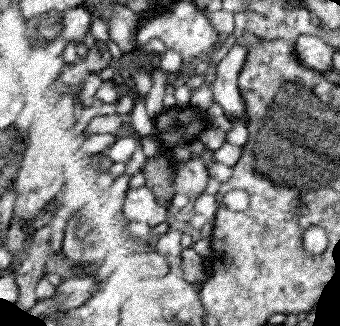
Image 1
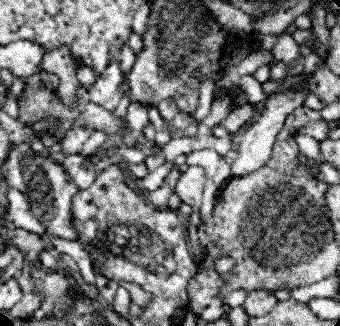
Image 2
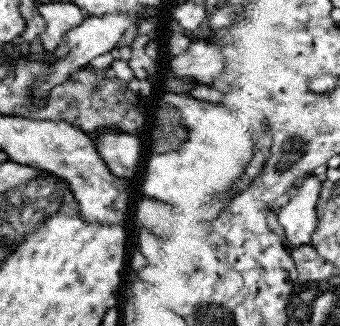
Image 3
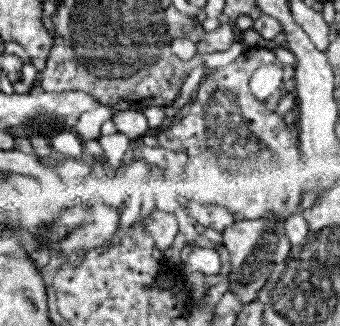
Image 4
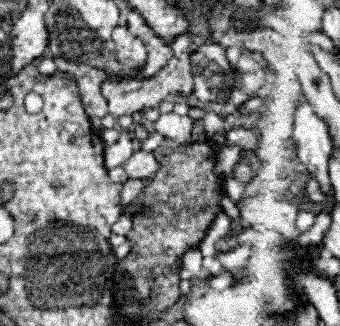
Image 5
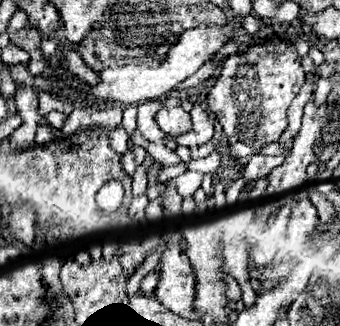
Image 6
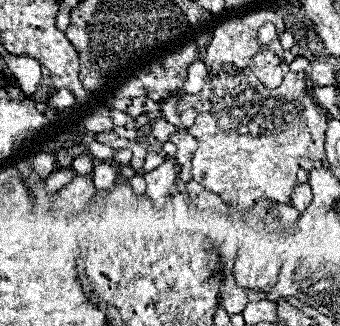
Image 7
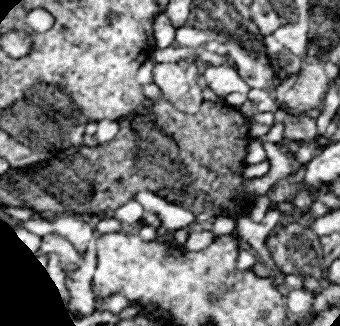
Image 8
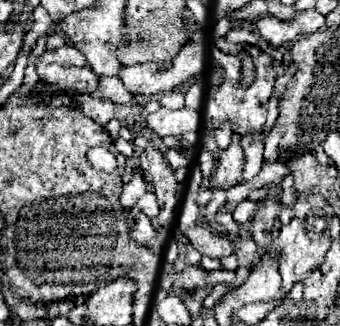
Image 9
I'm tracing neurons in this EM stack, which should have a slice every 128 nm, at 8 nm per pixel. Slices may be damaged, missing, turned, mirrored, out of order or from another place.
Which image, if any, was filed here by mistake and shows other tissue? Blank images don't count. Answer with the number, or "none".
3

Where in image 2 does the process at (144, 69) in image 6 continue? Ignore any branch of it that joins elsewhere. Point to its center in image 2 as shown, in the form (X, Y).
(254, 150)

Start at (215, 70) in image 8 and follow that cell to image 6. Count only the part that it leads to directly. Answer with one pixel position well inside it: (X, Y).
(174, 122)

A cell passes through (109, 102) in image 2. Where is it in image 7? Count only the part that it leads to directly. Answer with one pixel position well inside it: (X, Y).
(157, 183)

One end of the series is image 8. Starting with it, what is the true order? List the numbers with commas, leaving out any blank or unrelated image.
8, 5, 1, 9, 6, 2, 4, 7

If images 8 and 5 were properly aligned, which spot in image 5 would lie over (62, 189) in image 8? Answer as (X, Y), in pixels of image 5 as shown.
(126, 307)

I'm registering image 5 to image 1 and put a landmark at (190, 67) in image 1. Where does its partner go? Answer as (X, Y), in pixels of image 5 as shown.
(198, 279)

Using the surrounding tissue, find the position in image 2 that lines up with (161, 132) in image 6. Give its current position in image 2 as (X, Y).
(189, 171)

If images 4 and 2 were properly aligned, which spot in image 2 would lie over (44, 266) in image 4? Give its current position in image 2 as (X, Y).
(160, 2)

